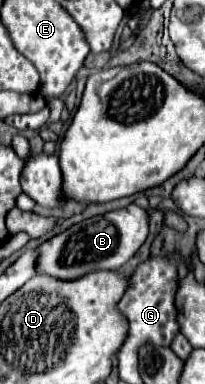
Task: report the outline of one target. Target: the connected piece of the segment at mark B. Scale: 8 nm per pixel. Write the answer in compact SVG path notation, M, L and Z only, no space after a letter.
M129 204L127 208L83 220L69 230L45 240L41 246L35 248L35 270L37 274L45 274L57 280L77 280L97 270L119 270L139 250L147 234L147 212L137 204Z

